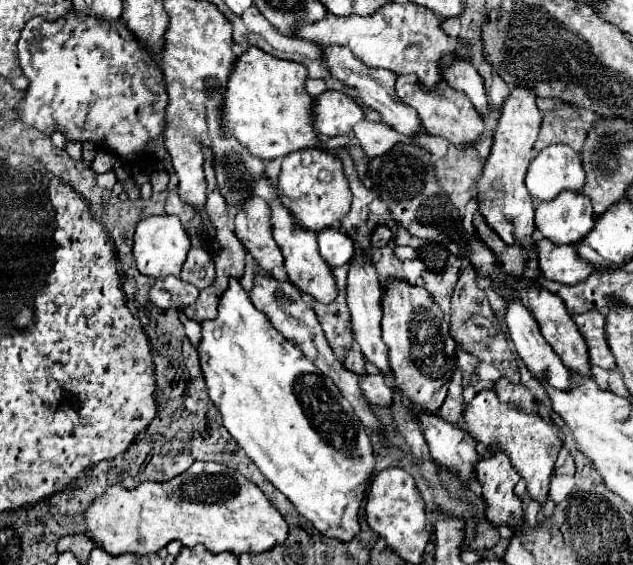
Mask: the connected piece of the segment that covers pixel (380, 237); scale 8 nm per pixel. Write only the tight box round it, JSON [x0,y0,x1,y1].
[371,226,391,246]

